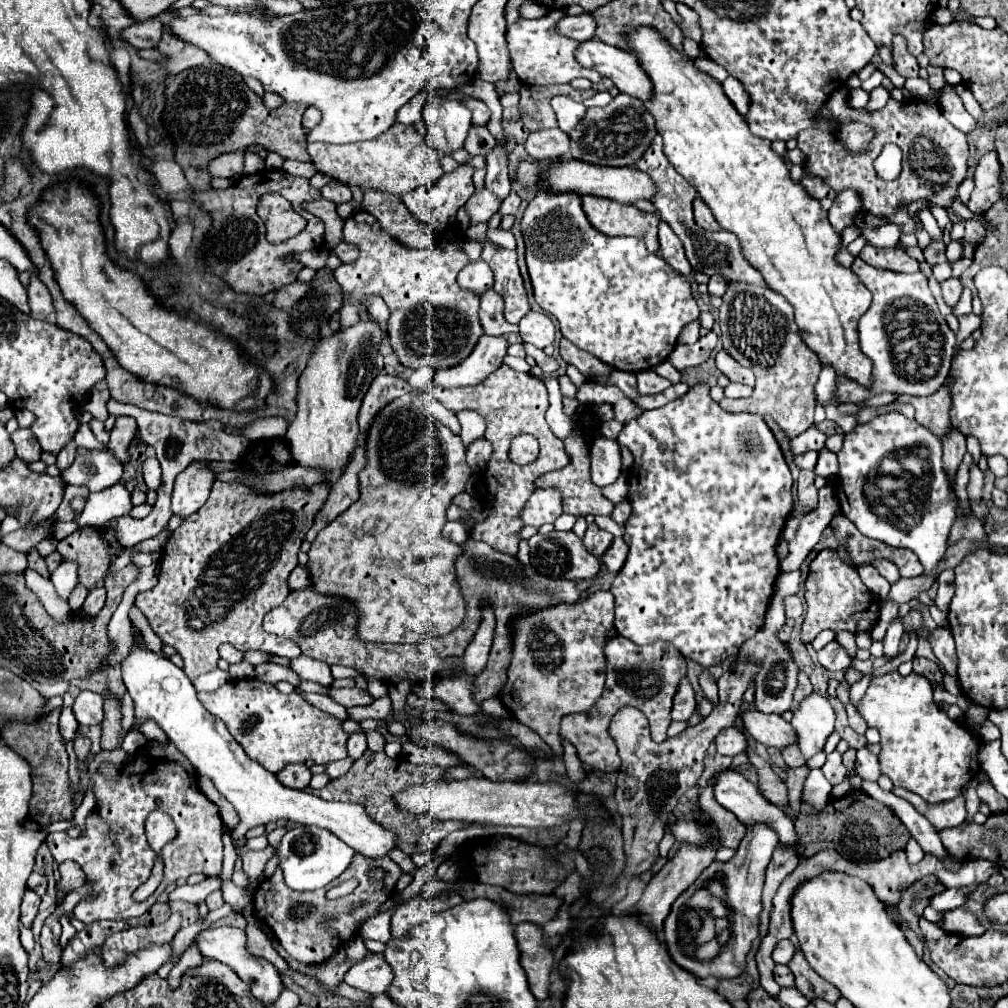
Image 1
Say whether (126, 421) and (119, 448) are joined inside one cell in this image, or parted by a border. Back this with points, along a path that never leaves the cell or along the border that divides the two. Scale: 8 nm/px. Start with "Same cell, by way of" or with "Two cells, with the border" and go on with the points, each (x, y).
Same cell, by way of (125, 435)

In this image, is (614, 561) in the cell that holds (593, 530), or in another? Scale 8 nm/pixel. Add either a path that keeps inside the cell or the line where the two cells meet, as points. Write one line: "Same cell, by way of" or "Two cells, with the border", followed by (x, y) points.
Two cells, with the border (607, 571), (606, 565), (603, 561), (603, 557), (604, 554), (610, 549), (610, 546), (612, 545), (612, 542), (614, 541), (615, 537)

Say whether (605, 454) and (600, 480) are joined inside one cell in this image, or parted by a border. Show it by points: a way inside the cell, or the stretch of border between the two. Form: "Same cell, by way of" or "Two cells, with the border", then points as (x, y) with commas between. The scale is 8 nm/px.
Same cell, by way of (603, 480)

